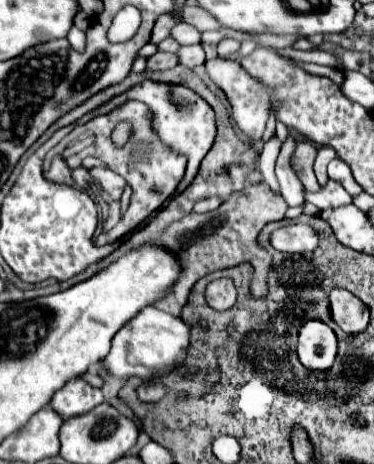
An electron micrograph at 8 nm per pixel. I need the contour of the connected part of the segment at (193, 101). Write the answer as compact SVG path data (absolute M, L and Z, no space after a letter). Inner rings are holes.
M149 81L139 83L139 87L127 91L125 95L119 95L117 99L111 99L111 103L107 103L107 105L111 105L109 109L113 109L119 103L125 103L129 99L149 105L155 113L155 131L161 135L161 141L169 143L169 147L173 147L175 151L181 151L183 155L187 155L187 159L189 159L187 171L185 171L185 177L177 189L177 193L181 193L193 181L193 175L197 175L197 167L199 167L201 159L205 157L205 153L213 145L215 129L217 129L213 109L197 93L189 91L187 87L169 87L163 83L149 83Z

